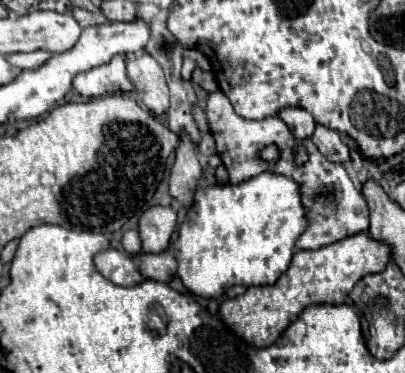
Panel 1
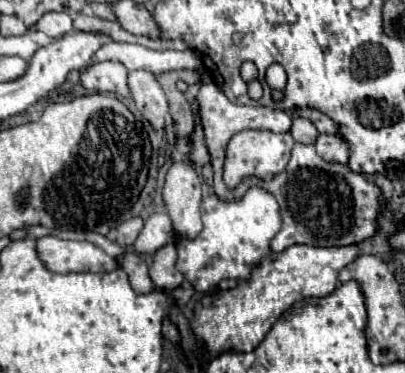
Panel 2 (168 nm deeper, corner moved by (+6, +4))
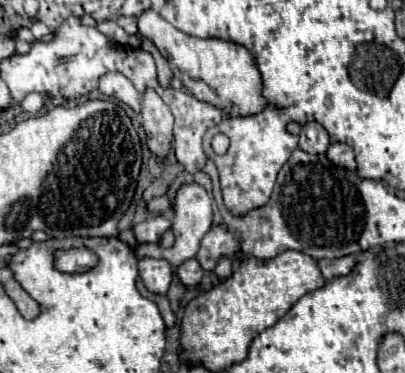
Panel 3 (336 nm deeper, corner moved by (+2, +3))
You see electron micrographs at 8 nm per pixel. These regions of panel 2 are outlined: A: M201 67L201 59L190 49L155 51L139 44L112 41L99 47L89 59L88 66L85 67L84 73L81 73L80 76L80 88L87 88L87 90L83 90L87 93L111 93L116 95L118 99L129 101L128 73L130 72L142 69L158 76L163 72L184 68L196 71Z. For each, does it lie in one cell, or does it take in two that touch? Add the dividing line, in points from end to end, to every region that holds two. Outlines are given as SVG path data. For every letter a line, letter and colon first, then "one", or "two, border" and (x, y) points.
A: two, border (88, 65), (104, 60), (119, 61), (128, 72)

